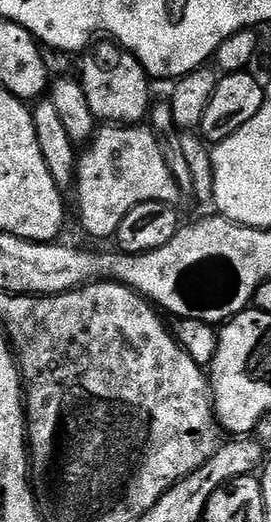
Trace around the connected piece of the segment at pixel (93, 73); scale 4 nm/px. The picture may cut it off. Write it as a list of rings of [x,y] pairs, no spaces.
[[[111,40],[100,42],[103,43],[100,46],[92,45],[77,62],[77,81],[83,89],[85,100],[89,100],[89,108],[103,124],[135,126],[142,123],[148,117],[153,102],[153,97],[147,91],[148,75],[143,73],[138,60],[122,46]]]

